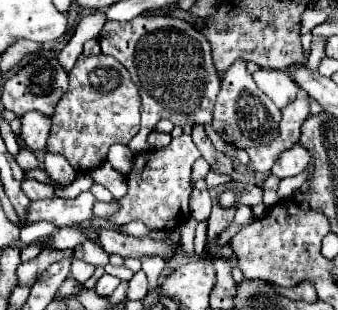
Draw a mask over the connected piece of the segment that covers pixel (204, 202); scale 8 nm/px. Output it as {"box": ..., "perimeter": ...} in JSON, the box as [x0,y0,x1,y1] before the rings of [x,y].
{"box":[191,190,211,222],"perimeter":[[[193,190],[191,194],[191,216],[197,222],[207,220],[207,216],[211,214],[211,196],[207,190]]]}

